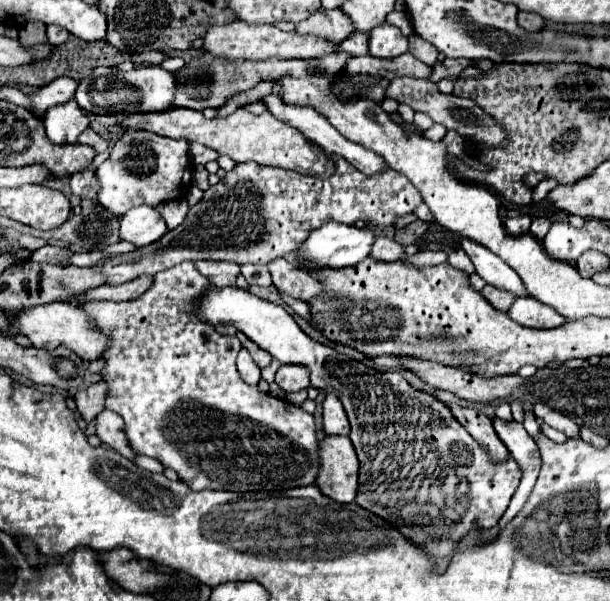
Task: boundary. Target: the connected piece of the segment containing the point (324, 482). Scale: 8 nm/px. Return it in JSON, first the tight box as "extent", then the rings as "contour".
{"extent":[317,436,359,502],"contour":[[[327,436],[319,444],[321,474],[317,486],[337,502],[353,502],[359,486],[359,460],[349,436]]]}

